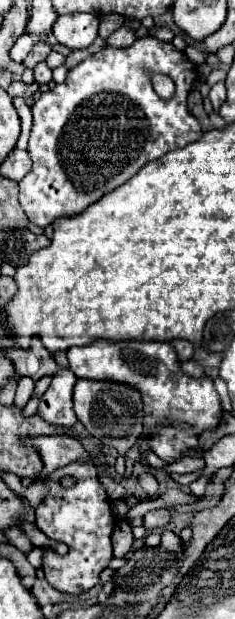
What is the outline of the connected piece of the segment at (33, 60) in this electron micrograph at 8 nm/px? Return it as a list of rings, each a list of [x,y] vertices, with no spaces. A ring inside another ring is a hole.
[[[37,43],[35,47],[33,47],[33,51],[25,57],[25,61],[23,61],[23,65],[27,67],[27,69],[35,69],[35,65],[37,63],[41,63],[41,61],[45,61],[45,57],[49,55],[49,51],[51,51],[51,45],[47,45],[47,43]]]

